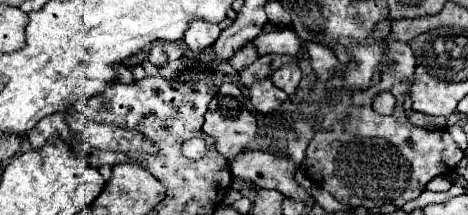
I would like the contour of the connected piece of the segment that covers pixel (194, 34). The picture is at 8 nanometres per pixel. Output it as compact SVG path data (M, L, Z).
M193 21L193 25L189 25L189 29L185 31L183 41L191 53L199 53L199 51L205 51L207 47L211 47L217 41L219 33L221 33L219 25L205 23L205 21Z

